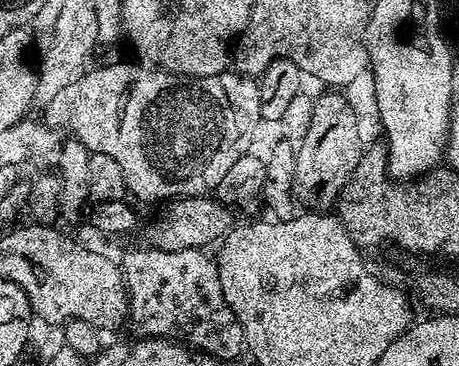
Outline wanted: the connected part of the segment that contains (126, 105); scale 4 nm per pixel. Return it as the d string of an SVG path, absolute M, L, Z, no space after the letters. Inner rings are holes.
M109 63L106 67L94 66L90 70L83 71L78 80L72 82L67 88L55 93L48 102L44 104L44 122L53 129L66 127L72 138L77 139L90 153L107 153L107 157L113 158L119 164L119 169L123 169L125 185L130 196L138 195L141 199L161 199L160 201L172 201L178 197L187 195L204 195L216 192L217 187L227 174L227 169L239 161L239 157L250 154L253 143L253 134L257 131L257 126L262 126L261 110L259 109L259 89L256 82L250 76L239 75L232 69L220 71L218 75L208 75L198 79L175 75L171 71L154 69L149 65L137 63Z

